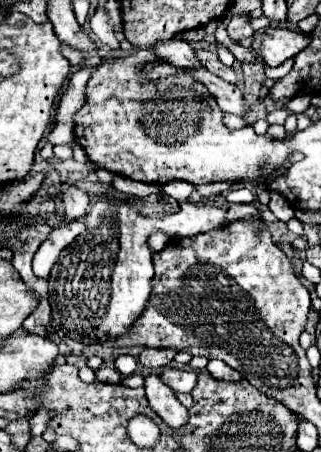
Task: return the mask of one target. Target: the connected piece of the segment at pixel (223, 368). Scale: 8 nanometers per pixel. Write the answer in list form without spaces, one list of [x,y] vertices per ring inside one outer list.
[[[210,360],[206,370],[216,378],[216,380],[226,380],[226,382],[238,382],[242,380],[242,374],[236,372],[234,368],[226,366],[222,360]]]

